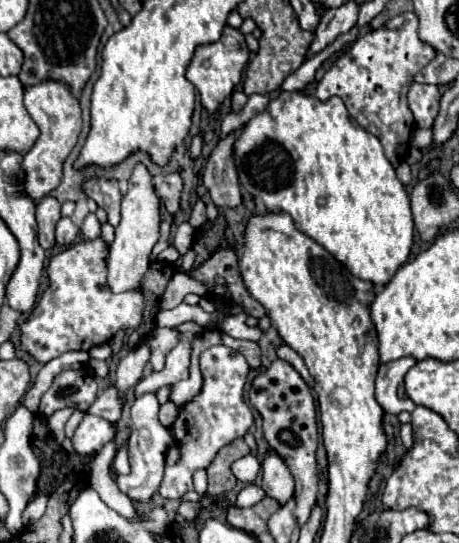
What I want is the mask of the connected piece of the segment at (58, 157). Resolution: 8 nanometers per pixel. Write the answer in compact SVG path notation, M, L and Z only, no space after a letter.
M44 80L40 84L26 88L24 106L40 128L40 138L24 154L22 162L22 168L26 172L26 192L30 192L34 200L40 200L60 184L62 164L76 146L76 140L82 130L82 110L72 88L60 80Z

